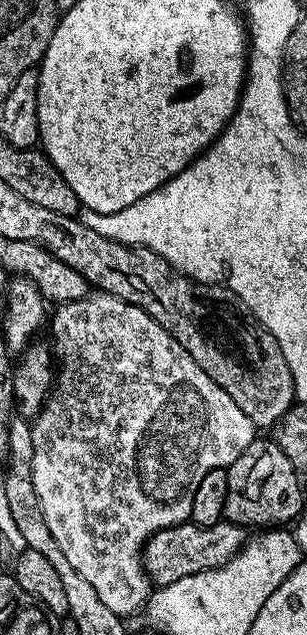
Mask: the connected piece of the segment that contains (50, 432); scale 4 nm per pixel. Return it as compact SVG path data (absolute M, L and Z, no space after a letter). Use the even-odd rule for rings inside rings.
M96 290L91 294L83 296L80 300L71 300L59 305L55 309L56 313L51 313L50 328L52 324L52 344L51 351L54 353L54 383L47 400L44 402L40 413L31 421L34 456L32 458L32 474L34 480L34 494L38 496L38 506L42 506L42 518L46 518L46 527L50 534L54 534L54 542L66 554L70 566L94 586L94 591L98 598L102 598L107 608L114 610L121 618L128 618L131 612L136 612L145 607L150 599L150 581L147 572L144 570L144 557L142 555L144 544L154 533L163 528L169 528L175 524L183 524L192 515L192 503L194 502L194 490L198 490L198 482L210 474L210 470L215 468L228 469L250 446L250 442L257 439L258 429L250 422L246 414L242 414L242 409L238 407L238 402L186 354L173 336L146 310L134 306L117 296L111 296L105 292Z

